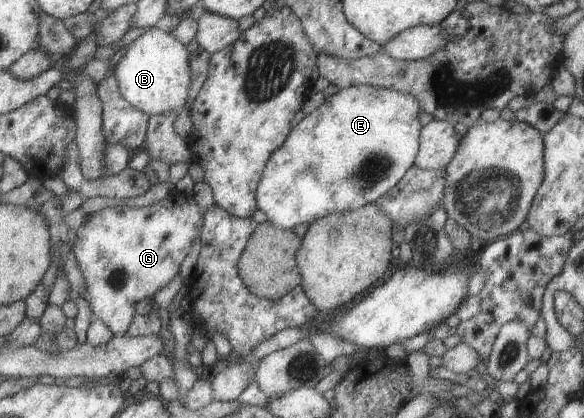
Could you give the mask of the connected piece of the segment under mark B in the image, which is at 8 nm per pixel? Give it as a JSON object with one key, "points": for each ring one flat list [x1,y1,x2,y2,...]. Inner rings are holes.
{"points":[[155,27,139,35,125,49,125,54,113,66,113,78,119,87,121,97,135,109,150,115,179,112,187,107,190,74,187,49,170,33]]}

